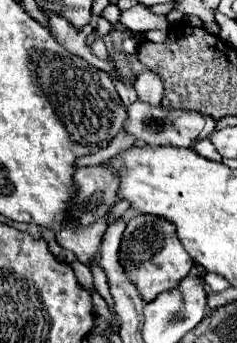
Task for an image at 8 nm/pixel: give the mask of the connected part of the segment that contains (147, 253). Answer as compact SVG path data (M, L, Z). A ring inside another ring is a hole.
M134 215L126 225L120 245L120 261L130 279L136 283L144 303L152 301L158 293L176 287L194 265L176 237L174 223L168 223L168 219L158 219L156 215Z

